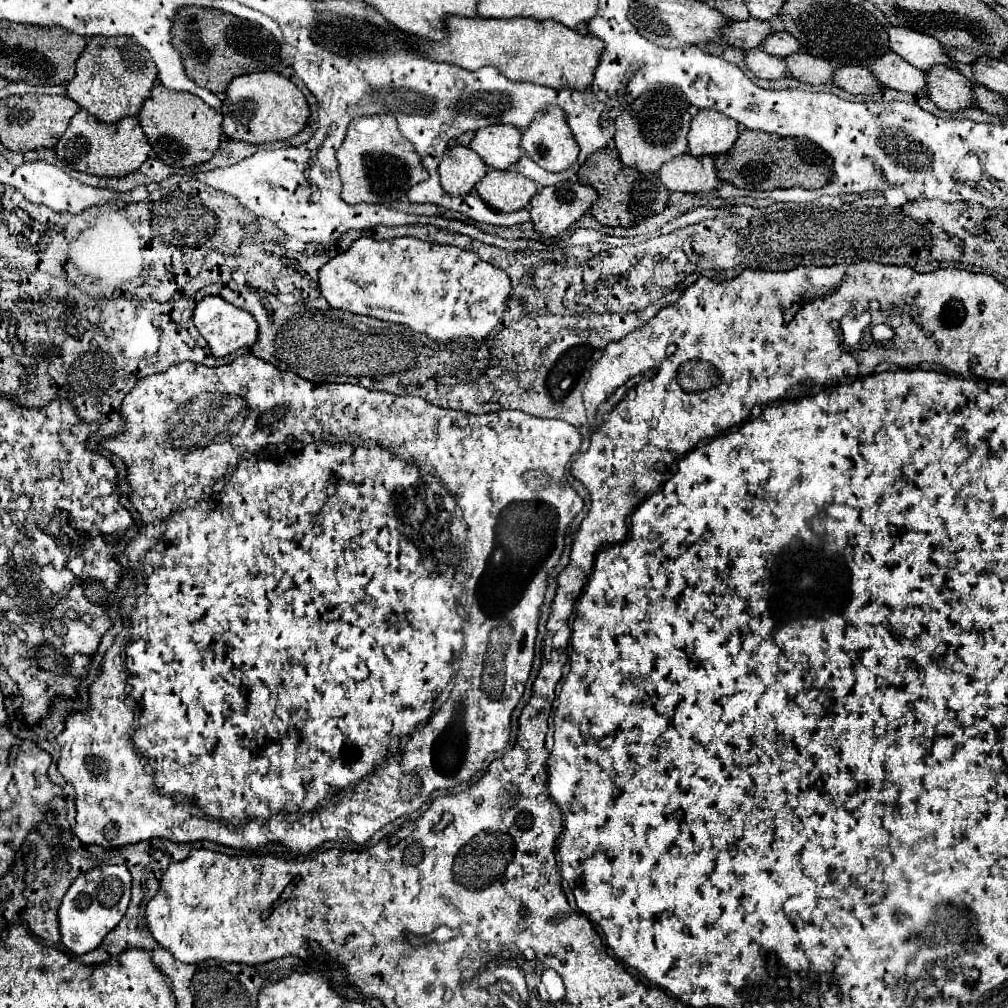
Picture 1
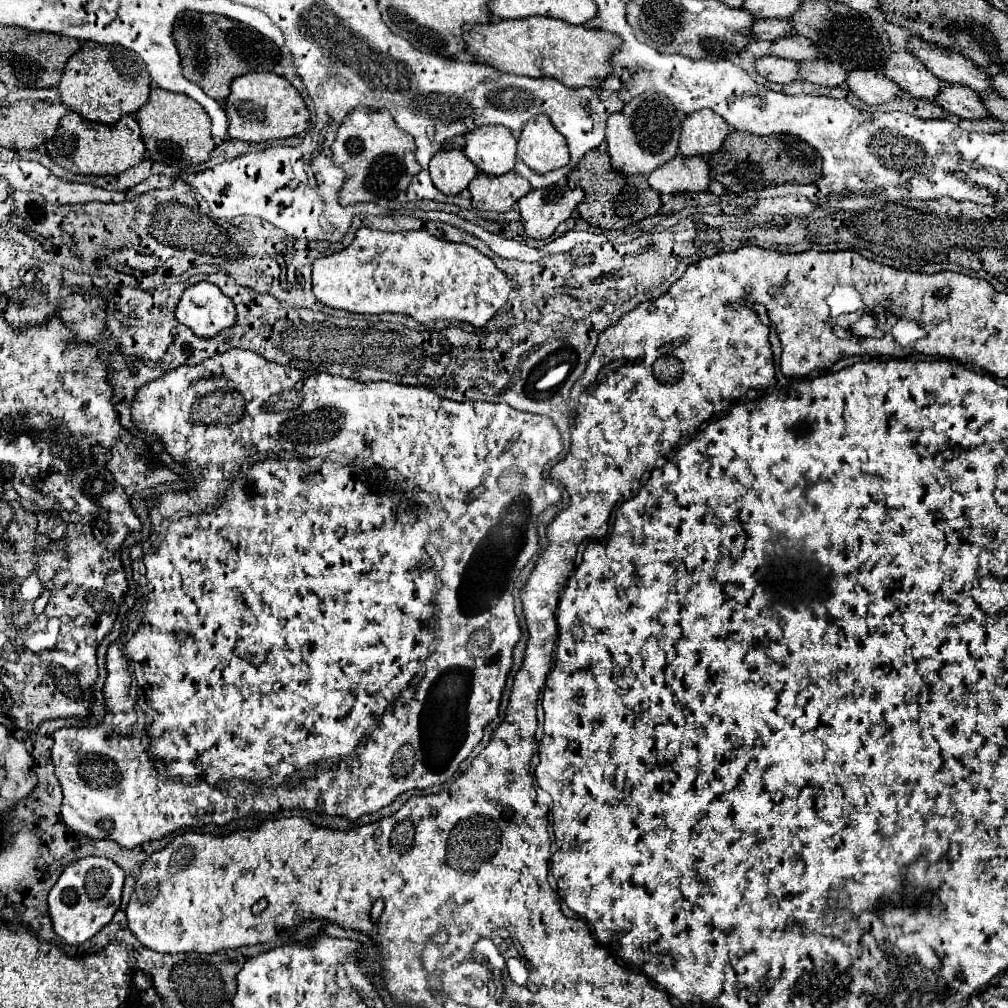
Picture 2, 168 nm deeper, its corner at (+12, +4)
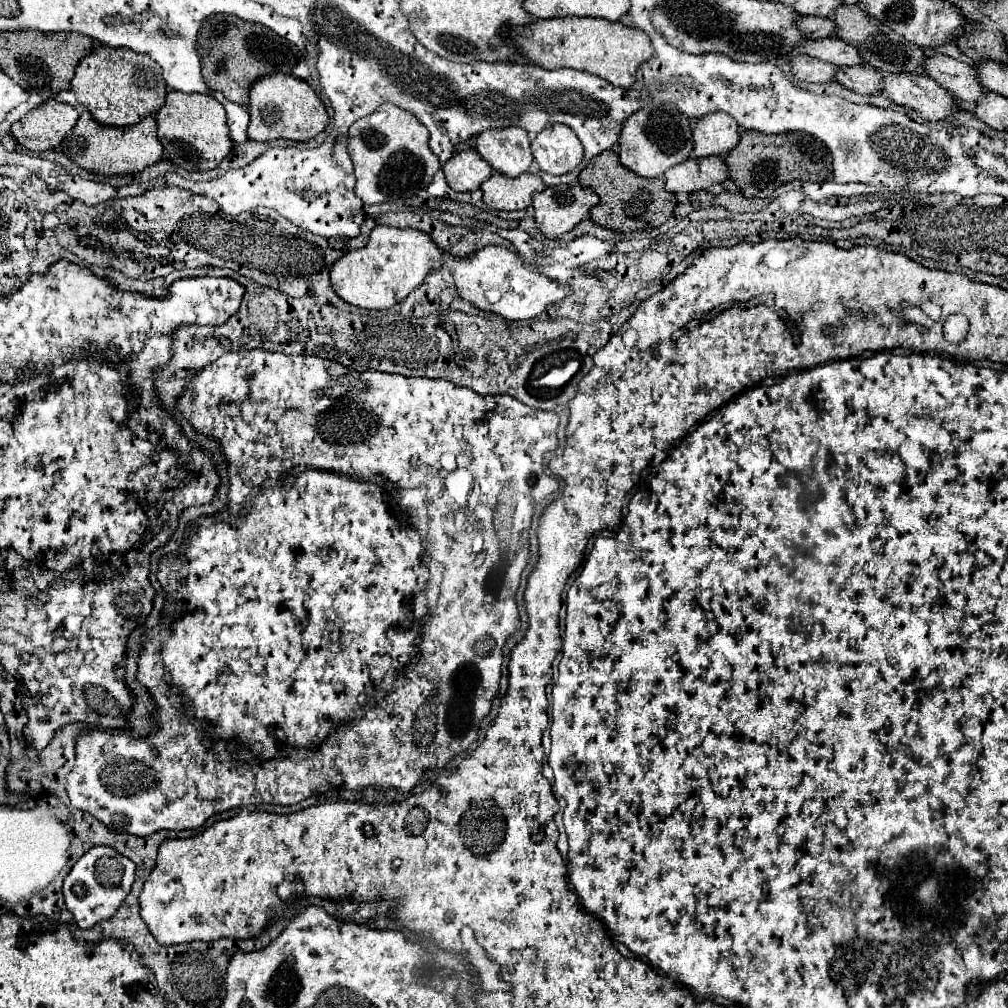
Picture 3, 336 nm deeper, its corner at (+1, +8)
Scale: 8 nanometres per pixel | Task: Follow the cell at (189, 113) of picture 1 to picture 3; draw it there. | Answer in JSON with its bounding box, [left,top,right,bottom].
[156,91,234,171]

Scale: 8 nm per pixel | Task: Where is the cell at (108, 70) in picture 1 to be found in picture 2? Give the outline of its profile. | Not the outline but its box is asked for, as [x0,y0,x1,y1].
[59,43,151,125]

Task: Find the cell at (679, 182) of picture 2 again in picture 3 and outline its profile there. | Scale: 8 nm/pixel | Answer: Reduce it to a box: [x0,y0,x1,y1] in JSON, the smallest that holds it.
[664,157,726,193]

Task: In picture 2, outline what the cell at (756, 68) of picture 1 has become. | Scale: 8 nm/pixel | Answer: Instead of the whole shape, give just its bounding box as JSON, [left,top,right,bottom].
[757,55,799,83]

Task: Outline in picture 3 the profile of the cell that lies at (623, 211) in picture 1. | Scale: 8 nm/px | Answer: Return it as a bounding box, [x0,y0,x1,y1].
[578,151,676,233]

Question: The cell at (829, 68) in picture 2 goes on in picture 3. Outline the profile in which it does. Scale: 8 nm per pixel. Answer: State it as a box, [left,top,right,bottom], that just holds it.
[834,65,882,93]

